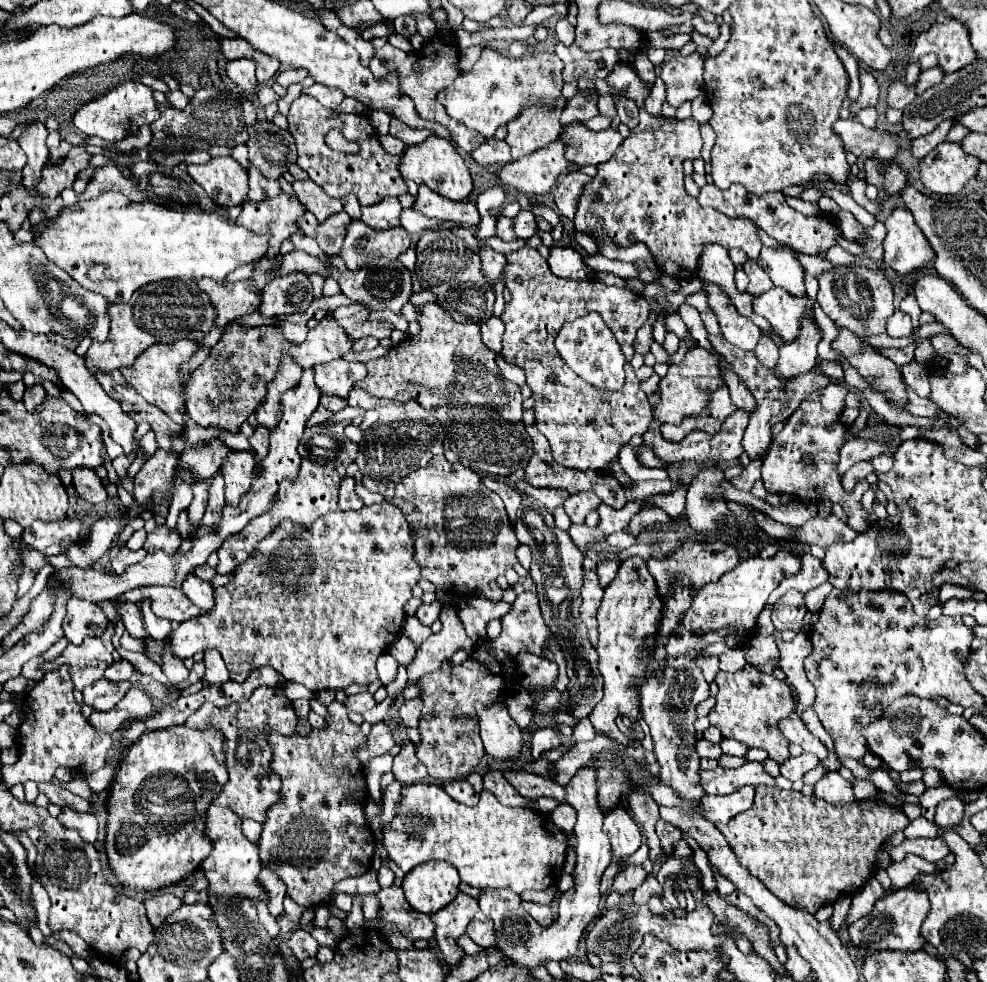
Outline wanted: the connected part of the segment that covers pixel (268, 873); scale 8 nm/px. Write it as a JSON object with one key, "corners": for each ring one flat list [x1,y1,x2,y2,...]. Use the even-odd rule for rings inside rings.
{"corners":[[262,868,260,876,258,876,258,884,266,894,266,904,268,904,270,914,274,918,278,918,282,914,282,900,284,900,284,894,286,894,284,882,272,870]]}

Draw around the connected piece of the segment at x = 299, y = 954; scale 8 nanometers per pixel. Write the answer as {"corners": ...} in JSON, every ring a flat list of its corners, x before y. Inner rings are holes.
{"corners":[[296,928,290,936,288,936,288,948,292,950,292,954,302,962,306,958,314,958,316,956,316,948,318,942,310,936,310,932,306,928]]}

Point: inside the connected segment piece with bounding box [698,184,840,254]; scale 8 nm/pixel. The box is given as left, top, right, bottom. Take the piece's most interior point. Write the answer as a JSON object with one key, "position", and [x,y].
{"position":[806,234]}

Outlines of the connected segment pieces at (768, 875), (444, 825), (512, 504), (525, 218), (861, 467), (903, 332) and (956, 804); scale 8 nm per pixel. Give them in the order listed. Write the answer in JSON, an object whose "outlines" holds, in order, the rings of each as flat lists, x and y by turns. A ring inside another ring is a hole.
{"outlines":[[[760,784,750,810,736,814,728,824,716,826,732,844,740,864,774,896,788,906,814,914,840,894,852,894,864,887,886,838,908,824,910,820,902,810,878,798,834,806,796,790]],[[410,784,402,790,404,798,398,806,394,820,384,828,384,846,388,856,404,870,410,872,414,866,430,860,446,860,456,866,462,882,476,888,512,888,516,894,524,890,546,890,556,884,568,848,568,836,556,828,556,824,530,808,508,808,498,798,484,790,476,806,464,806,448,796,438,784]],[[484,476,484,478,482,478,482,482,484,482,484,486,486,486,488,490,496,492,496,494,498,494,498,496,504,500,506,512,508,512,510,520,514,522,514,520,516,520,516,512,518,512,518,508,520,508,520,502,522,502,520,494,518,494,514,488,510,488,506,482,498,482,498,480,490,478,490,476]],[[520,210,516,214,516,218,514,218,514,232,522,240,526,240,526,238,536,234,536,220,534,220,534,214,530,210]],[[864,460,864,462,854,464,854,466,844,474,844,486,846,486,848,490,852,490,852,488,854,488,854,484,856,484,856,482,860,482,860,480,864,480,870,472,874,472,872,460]],[[896,310,888,322,886,322,886,332,892,338,900,338,900,336,910,336,912,334,912,320,906,312]],[[956,796,940,802,938,810,936,810,936,824,944,826,944,828,960,826,960,822,964,818,964,808,966,808,966,804,962,800,958,800]]]}

